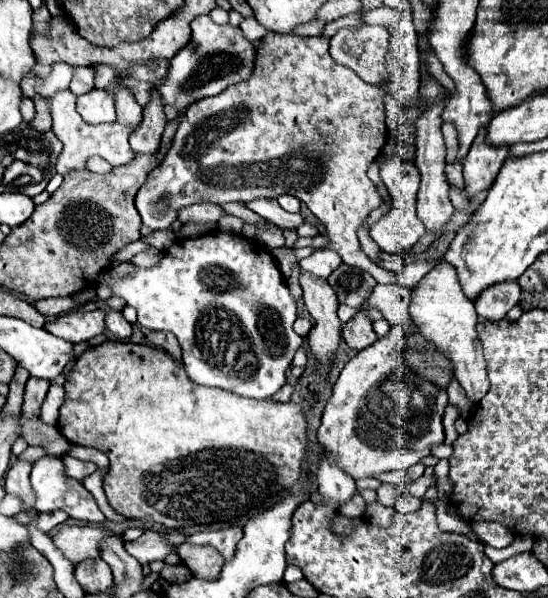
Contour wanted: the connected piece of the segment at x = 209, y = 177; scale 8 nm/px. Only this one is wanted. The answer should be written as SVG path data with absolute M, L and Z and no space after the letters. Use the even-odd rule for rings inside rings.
M267 33L263 39L261 39L261 45L259 45L259 51L257 51L257 59L255 59L255 69L253 69L253 75L249 81L243 81L243 83L237 83L229 89L225 89L221 95L215 95L215 97L209 97L209 99L201 99L197 103L193 103L179 127L177 127L177 133L175 133L175 139L173 139L173 145L167 153L167 157L163 159L163 163L159 167L155 167L145 185L139 189L137 197L135 197L135 207L143 219L143 225L147 225L149 229L157 231L157 229L169 229L173 225L173 221L177 219L177 211L185 205L193 205L193 203L227 203L227 201L241 201L241 203L249 203L251 199L277 199L279 195L293 195L297 197L299 201L307 203L307 207L311 209L311 213L327 227L325 235L329 237L331 245L329 249L337 251L343 259L345 265L351 265L351 267L361 267L363 271L371 273L371 277L377 281L377 283L395 283L397 277L395 273L391 271L385 271L381 267L377 267L363 251L361 251L361 245L359 245L359 239L357 239L357 227L363 223L363 219L373 211L377 209L381 203L383 203L383 197L379 195L375 183L367 177L367 169L369 165L381 155L381 149L383 145L387 143L387 137L389 137L389 131L387 131L387 125L385 125L385 103L383 103L383 95L385 95L385 89L381 85L369 85L365 83L357 73L349 71L347 67L341 67L339 63L333 61L333 57L329 55L329 39L327 37L301 37L301 35L283 35L283 33Z

